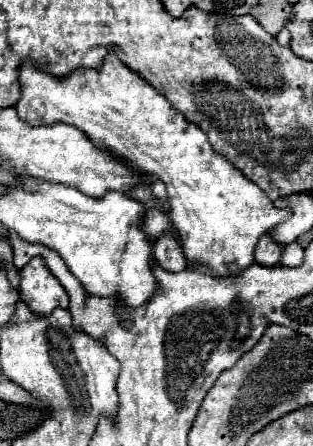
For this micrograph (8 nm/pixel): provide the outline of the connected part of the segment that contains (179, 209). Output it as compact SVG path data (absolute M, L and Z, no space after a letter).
M114 51L104 57L98 69L74 69L68 77L44 73L32 61L24 61L18 71L20 99L16 111L22 121L34 127L68 123L86 133L94 145L116 155L144 179L128 191L140 203L162 205L154 197L148 179L158 179L166 185L166 201L170 205L164 207L164 213L180 235L190 267L208 269L216 277L240 273L254 263L258 239L292 217L292 209L276 209L256 183L248 181L210 147L206 133L198 125L188 123L158 91L122 65Z

